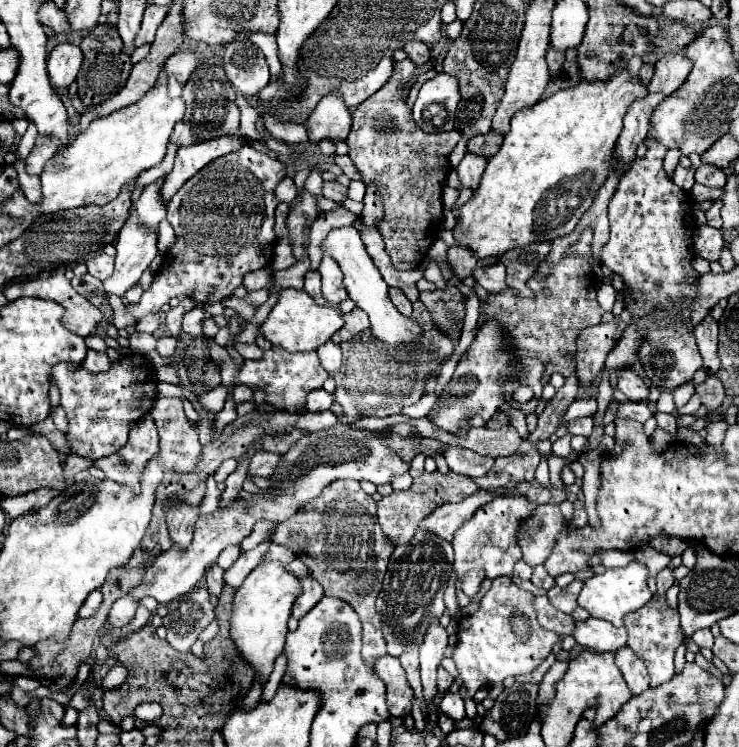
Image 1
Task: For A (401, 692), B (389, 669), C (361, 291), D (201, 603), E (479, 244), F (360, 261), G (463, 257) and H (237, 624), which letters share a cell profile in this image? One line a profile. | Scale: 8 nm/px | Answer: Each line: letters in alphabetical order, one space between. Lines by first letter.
A B
C F
D
E
G
H

